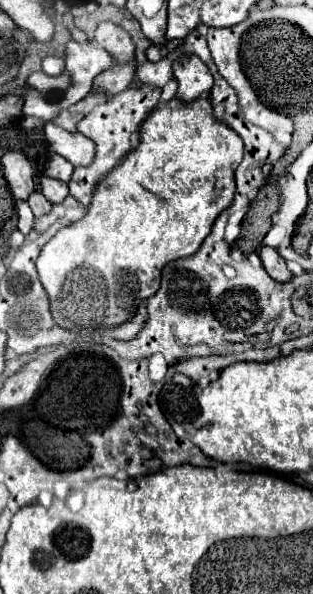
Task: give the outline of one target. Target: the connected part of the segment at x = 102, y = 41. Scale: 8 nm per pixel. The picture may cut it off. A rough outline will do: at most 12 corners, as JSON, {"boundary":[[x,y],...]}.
{"boundary":[[101,23],[95,41],[125,63],[135,55],[129,33]]}

